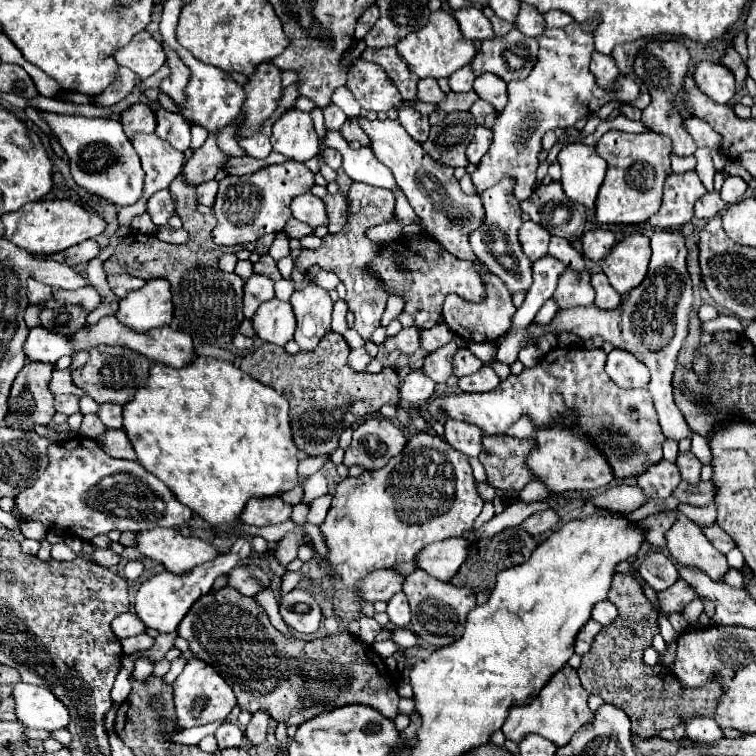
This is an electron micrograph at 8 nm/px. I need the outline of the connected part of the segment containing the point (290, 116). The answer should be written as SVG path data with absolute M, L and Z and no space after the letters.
M300 110L286 112L272 128L272 148L288 160L306 162L316 158L320 148L310 114Z

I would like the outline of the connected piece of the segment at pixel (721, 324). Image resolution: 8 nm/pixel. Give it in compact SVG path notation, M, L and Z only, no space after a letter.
M720 315L717 318L703 322L702 328L706 328L706 332L713 334L716 331L731 331L743 333L744 327L741 321L732 316Z

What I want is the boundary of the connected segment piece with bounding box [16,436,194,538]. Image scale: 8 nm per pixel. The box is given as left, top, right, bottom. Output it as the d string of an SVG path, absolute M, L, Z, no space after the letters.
M78 436L68 442L52 444L48 458L50 464L42 478L16 498L22 518L40 520L46 528L92 538L96 534L108 534L110 530L138 532L156 526L178 528L194 514L178 502L166 484L146 472L142 464L134 460L116 460L90 438Z

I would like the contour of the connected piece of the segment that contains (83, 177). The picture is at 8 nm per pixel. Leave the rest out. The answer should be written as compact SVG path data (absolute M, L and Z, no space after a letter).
M40 112L40 116L50 124L52 132L58 136L62 148L66 150L70 158L70 172L78 186L110 200L116 206L134 204L142 196L144 172L138 154L128 142L122 124L118 120L62 116L50 112Z

